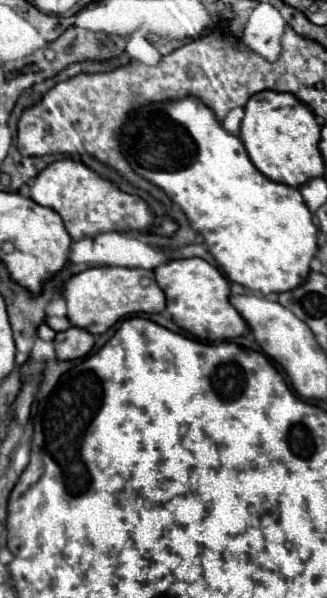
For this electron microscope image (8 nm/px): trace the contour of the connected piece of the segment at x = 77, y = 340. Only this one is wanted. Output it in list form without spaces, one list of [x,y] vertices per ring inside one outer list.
[[[72,326],[66,332],[58,332],[54,338],[58,360],[74,360],[86,356],[94,346],[94,336],[84,328]]]

